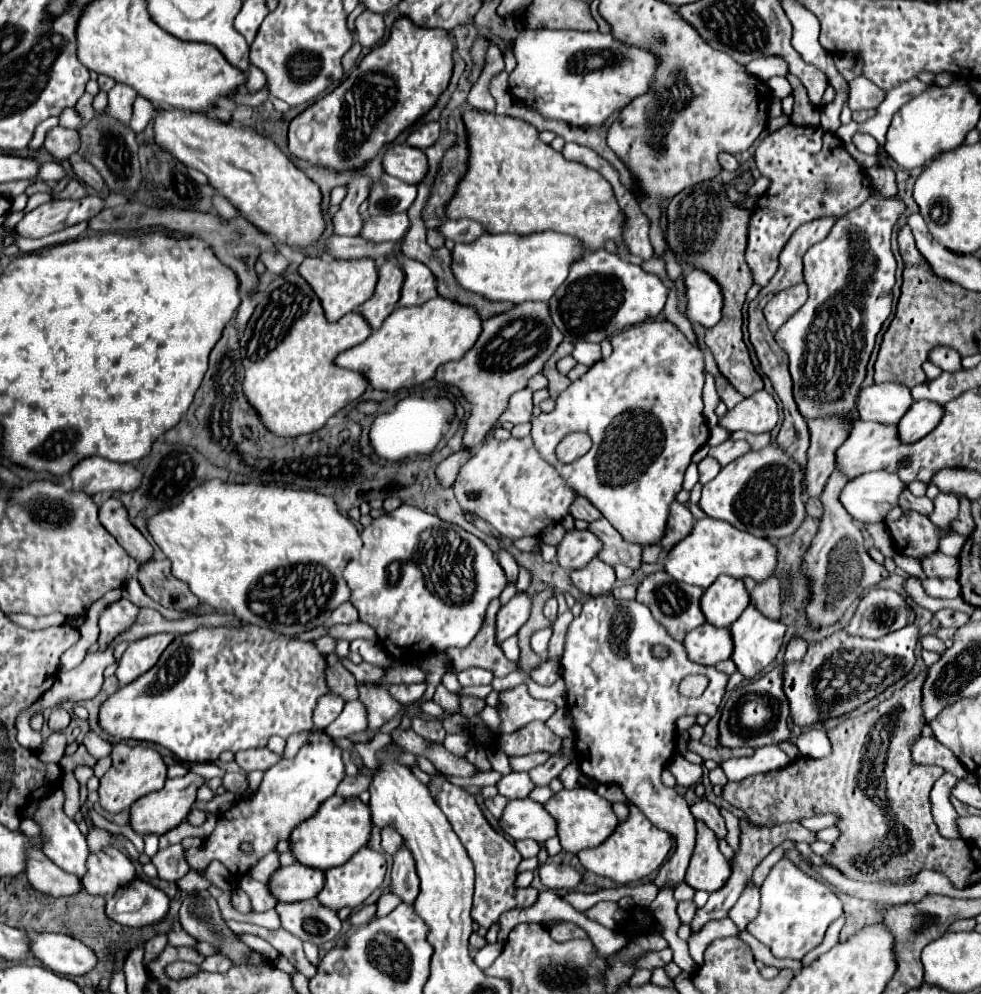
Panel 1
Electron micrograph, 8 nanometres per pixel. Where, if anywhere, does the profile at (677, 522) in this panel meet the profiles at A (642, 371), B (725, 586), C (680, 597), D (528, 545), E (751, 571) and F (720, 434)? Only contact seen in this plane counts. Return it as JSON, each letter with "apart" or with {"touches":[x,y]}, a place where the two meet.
{"A":{"touches":[666,521]},"B":"apart","C":"apart","D":"apart","E":{"touches":[680,540]},"F":"apart"}

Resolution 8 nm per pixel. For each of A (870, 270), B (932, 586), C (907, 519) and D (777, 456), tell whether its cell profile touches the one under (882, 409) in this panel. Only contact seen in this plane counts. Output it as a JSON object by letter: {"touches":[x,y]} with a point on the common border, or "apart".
{"A":{"touches":[856,397]},"B":"apart","C":"apart","D":"apart"}

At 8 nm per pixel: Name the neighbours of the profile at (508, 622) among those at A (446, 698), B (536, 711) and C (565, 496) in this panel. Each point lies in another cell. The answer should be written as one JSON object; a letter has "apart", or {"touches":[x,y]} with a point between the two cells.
{"A":"apart","B":"apart","C":"apart"}

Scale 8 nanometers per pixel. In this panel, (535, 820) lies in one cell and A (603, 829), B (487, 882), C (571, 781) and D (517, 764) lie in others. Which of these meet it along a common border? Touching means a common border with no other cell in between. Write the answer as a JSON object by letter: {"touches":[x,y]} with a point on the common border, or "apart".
{"A":{"touches":[553,818]},"B":{"touches":[507,835]},"C":"apart","D":"apart"}

